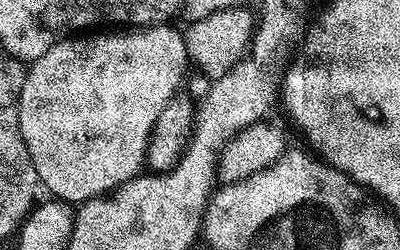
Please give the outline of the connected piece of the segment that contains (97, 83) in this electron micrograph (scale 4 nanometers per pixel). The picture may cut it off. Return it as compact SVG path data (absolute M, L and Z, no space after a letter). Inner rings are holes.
M172 23L133 26L128 30L93 30L88 34L70 34L65 39L55 42L47 54L28 65L23 90L19 94L19 130L23 134L23 142L27 142L27 154L31 154L31 162L35 166L40 187L49 191L50 197L65 201L70 206L80 206L93 196L104 196L112 193L120 184L132 180L142 171L146 163L146 147L151 130L168 100L179 92L186 79L187 57L183 47L183 36L173 29Z

